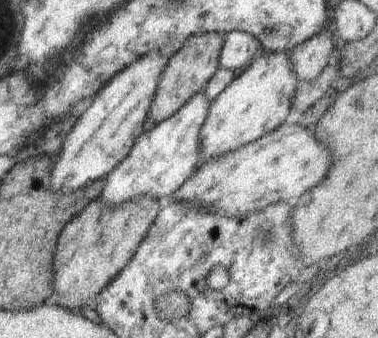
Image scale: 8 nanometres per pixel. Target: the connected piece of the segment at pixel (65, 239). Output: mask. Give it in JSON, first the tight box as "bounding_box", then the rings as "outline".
{"bounding_box":[51,197,158,313],"outline":[[[137,197],[116,209],[106,209],[99,198],[94,200],[81,214],[66,224],[57,238],[53,255],[53,274],[51,282],[53,292],[58,294],[58,306],[79,313],[78,309],[92,306],[95,297],[101,294],[110,282],[131,262],[138,246],[146,237],[150,226],[156,221],[158,201],[147,197]]]}

